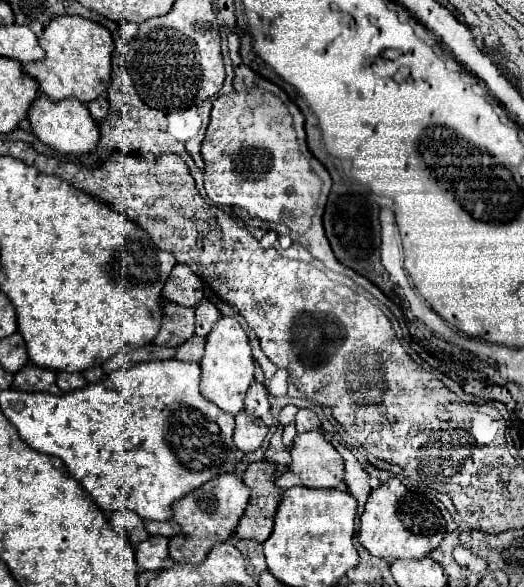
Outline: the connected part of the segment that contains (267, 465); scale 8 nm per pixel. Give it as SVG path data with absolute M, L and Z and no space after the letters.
M253 462L245 470L243 482L251 488L251 500L243 514L235 536L265 542L273 530L273 518L281 502L281 490L275 480L283 474L283 468L275 462Z

